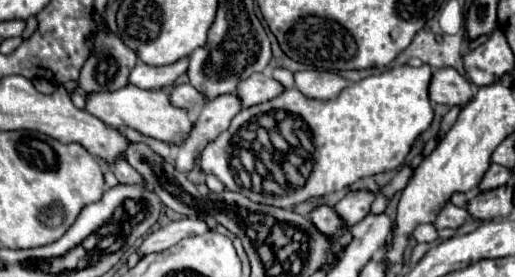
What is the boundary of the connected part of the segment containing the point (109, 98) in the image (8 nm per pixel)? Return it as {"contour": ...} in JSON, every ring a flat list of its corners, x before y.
{"contour":[[127,85,121,91,113,93,97,93,97,95,87,95,87,111,95,117,99,117,103,123,111,127,131,127,139,131,145,137,163,141,167,145,183,145,189,133,193,131,193,119,189,113,181,107,175,107,169,99,169,95,161,89,157,91,145,91,135,85]]}

